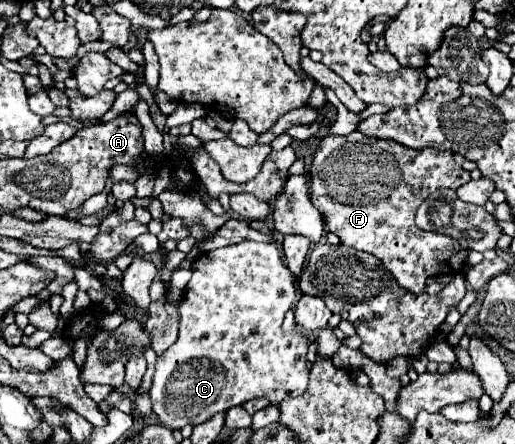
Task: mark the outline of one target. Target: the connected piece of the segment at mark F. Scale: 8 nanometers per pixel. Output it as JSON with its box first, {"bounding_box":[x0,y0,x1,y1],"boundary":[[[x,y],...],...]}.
{"bounding_box":[310,131,470,293],"boundary":[[[354,131],[350,135],[326,135],[318,145],[318,151],[310,167],[310,189],[312,189],[310,199],[316,205],[316,209],[322,213],[328,229],[340,237],[342,245],[376,255],[384,263],[384,267],[394,275],[400,287],[412,293],[422,293],[428,277],[460,273],[462,267],[466,267],[470,251],[460,249],[460,245],[456,245],[456,241],[452,241],[452,237],[444,233],[424,231],[416,227],[414,223],[416,209],[432,191],[444,187],[458,189],[468,181],[470,181],[470,171],[462,169],[462,165],[458,165],[452,159],[452,153],[448,151],[436,151],[436,149],[414,151],[396,141],[372,139]]]}

